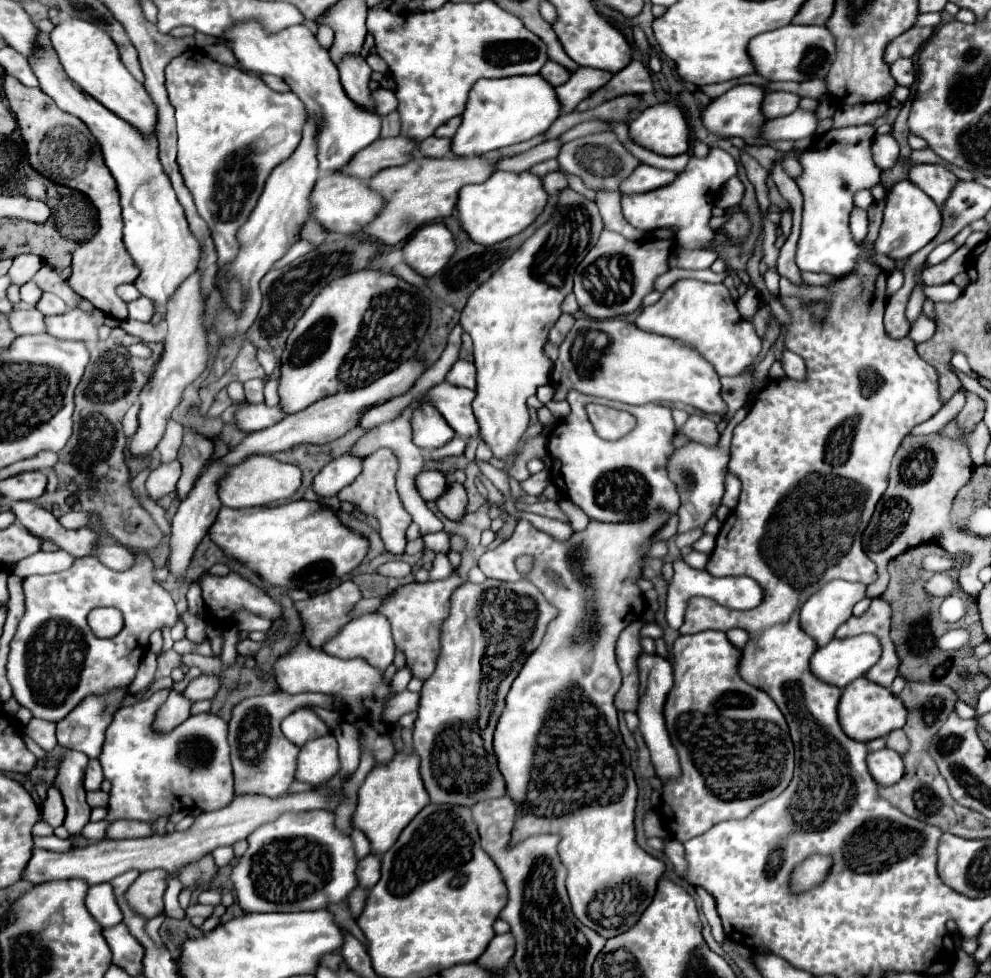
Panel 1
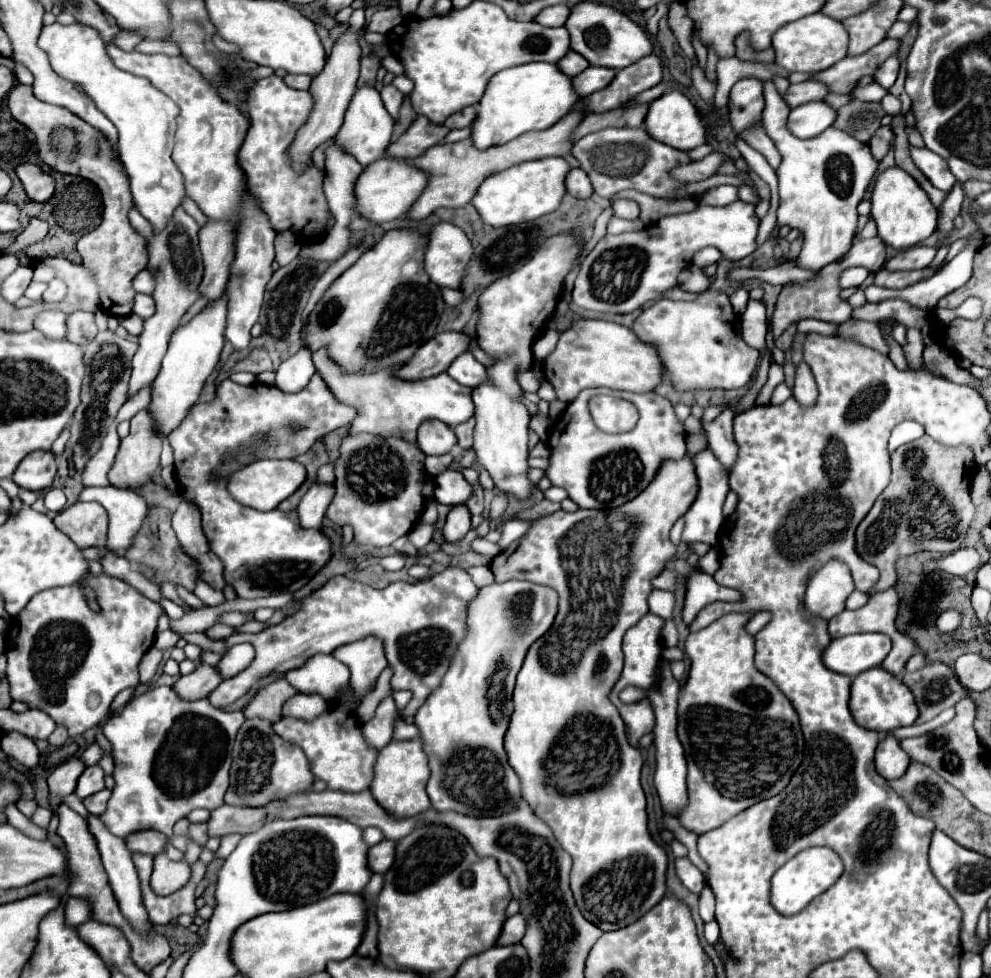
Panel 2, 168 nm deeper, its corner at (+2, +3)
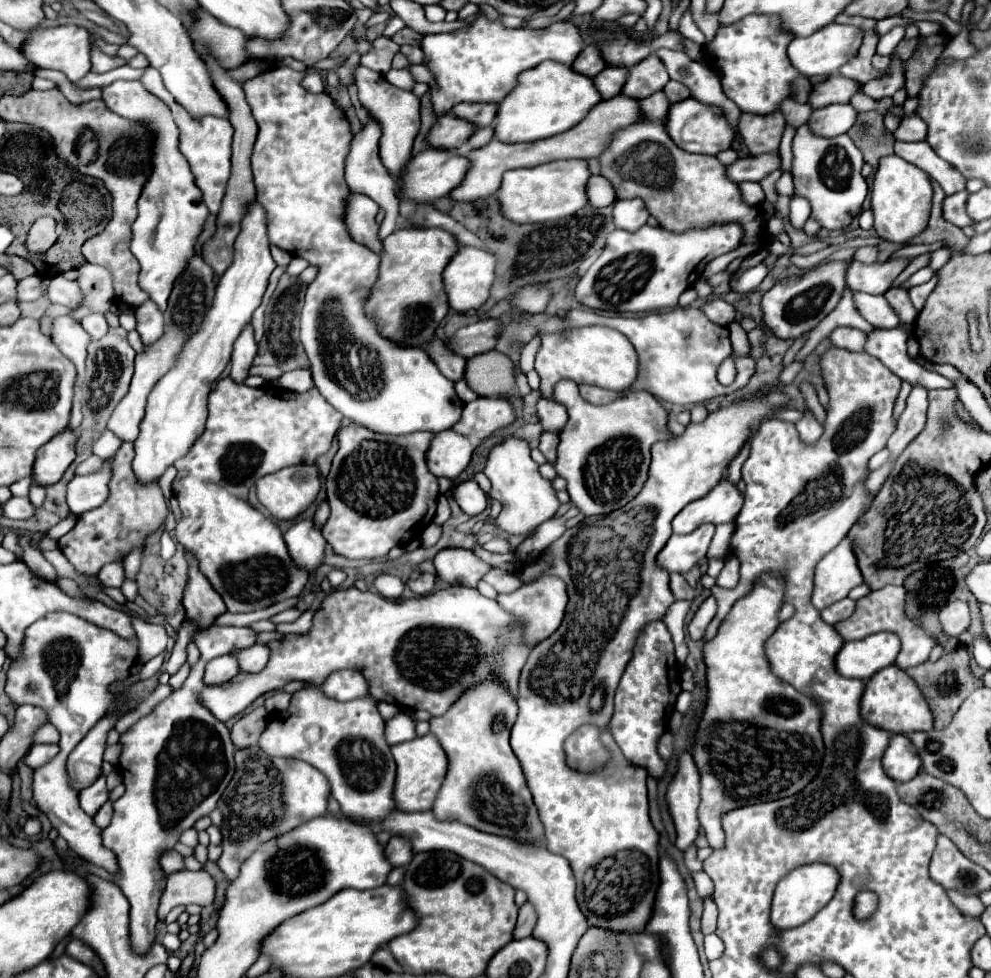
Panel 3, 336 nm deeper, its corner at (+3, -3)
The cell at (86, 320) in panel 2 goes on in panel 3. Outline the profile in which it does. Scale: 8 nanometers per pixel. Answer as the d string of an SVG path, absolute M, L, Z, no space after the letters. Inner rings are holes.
M91 313L91 315L85 315L81 319L81 325L85 327L85 331L93 337L93 339L101 339L107 331L109 331L109 325L107 325L107 319L103 313Z

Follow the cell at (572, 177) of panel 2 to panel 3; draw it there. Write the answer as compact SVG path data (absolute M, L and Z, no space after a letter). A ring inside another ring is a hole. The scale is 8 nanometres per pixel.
M593 175L587 183L587 195L589 195L589 205L593 207L607 207L617 201L613 185L601 175Z

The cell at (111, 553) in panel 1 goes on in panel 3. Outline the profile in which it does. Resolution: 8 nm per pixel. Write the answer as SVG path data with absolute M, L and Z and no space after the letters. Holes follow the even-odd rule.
M213 625L209 629L199 631L195 635L195 645L201 651L201 661L191 669L191 675L185 681L185 685L179 691L171 693L165 701L161 701L147 717L137 721L119 739L119 743L123 745L119 773L123 777L125 793L113 803L115 813L113 813L111 825L101 833L101 839L103 839L103 845L115 853L117 863L119 863L119 871L109 881L115 883L131 903L131 939L129 941L131 941L133 953L137 953L137 955L145 955L151 949L151 945L155 943L157 907L159 907L159 899L163 895L165 881L167 881L165 879L167 873L159 865L161 853L165 853L167 849L173 849L175 843L179 841L179 835L185 829L193 827L197 819L209 815L217 807L217 801L219 801L221 793L225 791L227 783L231 781L233 769L235 769L235 763L233 763L235 745L229 739L229 729L221 721L217 721L197 699L199 691L205 685L203 683L203 669L205 669L207 661L211 661L213 657L221 657L231 651L241 651L241 649L247 649L255 643L257 643L257 631L253 631L249 627Z

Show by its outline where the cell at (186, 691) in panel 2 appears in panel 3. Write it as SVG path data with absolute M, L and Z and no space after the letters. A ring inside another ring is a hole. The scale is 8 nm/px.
M221 655L207 663L205 669L205 685L221 685L229 679L233 679L239 673L237 655Z

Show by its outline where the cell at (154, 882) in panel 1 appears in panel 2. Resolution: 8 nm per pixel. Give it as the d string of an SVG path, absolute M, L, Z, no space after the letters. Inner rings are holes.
M166 851L154 857L154 871L150 877L150 887L156 895L170 895L191 877L191 867L185 861L170 861Z

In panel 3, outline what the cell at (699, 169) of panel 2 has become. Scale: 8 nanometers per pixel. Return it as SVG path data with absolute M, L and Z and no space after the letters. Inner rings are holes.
M777 151L777 153L769 153L769 155L739 159L727 167L727 173L729 173L729 179L735 183L741 183L741 181L757 181L759 183L769 173L777 171L779 165L781 165L781 157Z

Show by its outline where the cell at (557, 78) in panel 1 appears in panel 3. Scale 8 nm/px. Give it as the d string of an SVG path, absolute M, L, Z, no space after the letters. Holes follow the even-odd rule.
M587 45L581 55L575 59L573 63L575 71L587 75L587 77L595 77L599 71L603 71L607 67L607 63L601 57L601 49L597 51L597 45Z

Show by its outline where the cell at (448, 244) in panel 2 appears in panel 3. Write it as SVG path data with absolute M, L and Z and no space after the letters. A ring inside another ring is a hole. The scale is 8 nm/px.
M461 247L459 253L449 261L449 265L443 271L443 281L445 281L445 291L449 295L449 305L463 313L471 309L479 309L481 305L487 303L491 285L495 281L495 257L483 249L477 247Z

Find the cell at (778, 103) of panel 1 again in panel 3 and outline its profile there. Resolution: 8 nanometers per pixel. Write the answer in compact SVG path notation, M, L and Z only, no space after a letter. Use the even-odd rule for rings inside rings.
M831 75L825 83L819 83L809 93L809 105L813 109L827 107L833 103L849 103L849 99L859 91L859 83L843 77L843 75Z

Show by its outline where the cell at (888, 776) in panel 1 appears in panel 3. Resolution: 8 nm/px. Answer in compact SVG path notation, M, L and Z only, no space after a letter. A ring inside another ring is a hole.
M893 735L883 755L883 769L895 781L909 781L921 771L921 759L917 747L907 735Z

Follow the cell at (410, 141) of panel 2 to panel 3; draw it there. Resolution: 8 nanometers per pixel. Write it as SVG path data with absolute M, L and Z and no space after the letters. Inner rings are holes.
M445 113L441 119L437 119L429 141L431 147L441 147L441 149L461 149L465 147L465 141L469 141L469 137L475 133L477 127L469 125L467 121L461 121L457 117L453 117L451 113Z

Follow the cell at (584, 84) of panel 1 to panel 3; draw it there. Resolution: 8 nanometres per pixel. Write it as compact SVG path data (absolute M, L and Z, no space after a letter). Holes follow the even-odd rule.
M607 67L605 71L601 71L593 81L595 87L599 89L599 93L603 95L603 99L611 99L615 95L621 93L625 81L627 81L627 67Z

